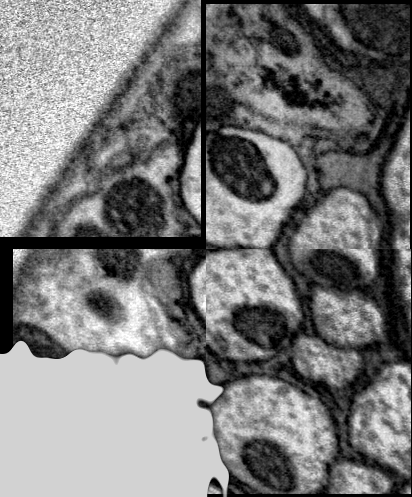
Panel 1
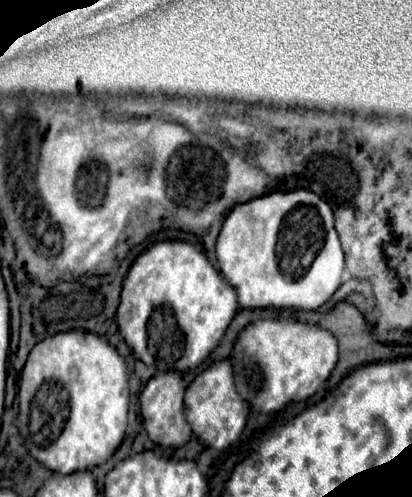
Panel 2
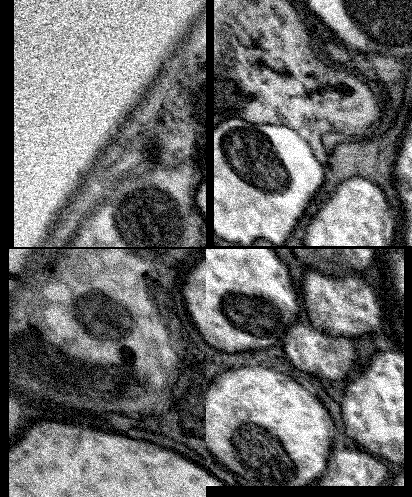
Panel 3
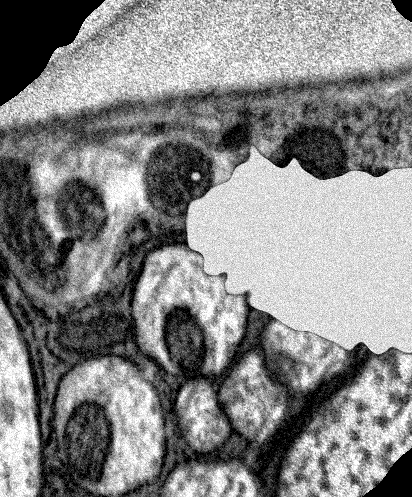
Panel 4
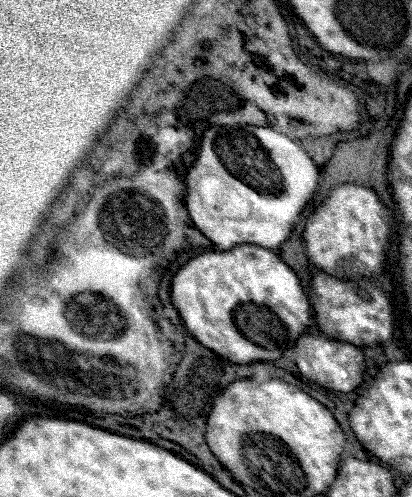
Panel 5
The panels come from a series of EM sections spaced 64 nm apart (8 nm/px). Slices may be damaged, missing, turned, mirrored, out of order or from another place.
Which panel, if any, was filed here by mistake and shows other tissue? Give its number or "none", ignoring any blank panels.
none

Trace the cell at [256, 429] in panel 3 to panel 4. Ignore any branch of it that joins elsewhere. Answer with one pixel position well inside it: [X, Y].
[111, 432]

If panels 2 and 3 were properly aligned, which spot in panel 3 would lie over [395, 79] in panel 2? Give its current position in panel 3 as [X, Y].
[165, 0]

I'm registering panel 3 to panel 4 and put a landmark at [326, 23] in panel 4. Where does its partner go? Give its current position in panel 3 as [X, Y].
[130, 7]

